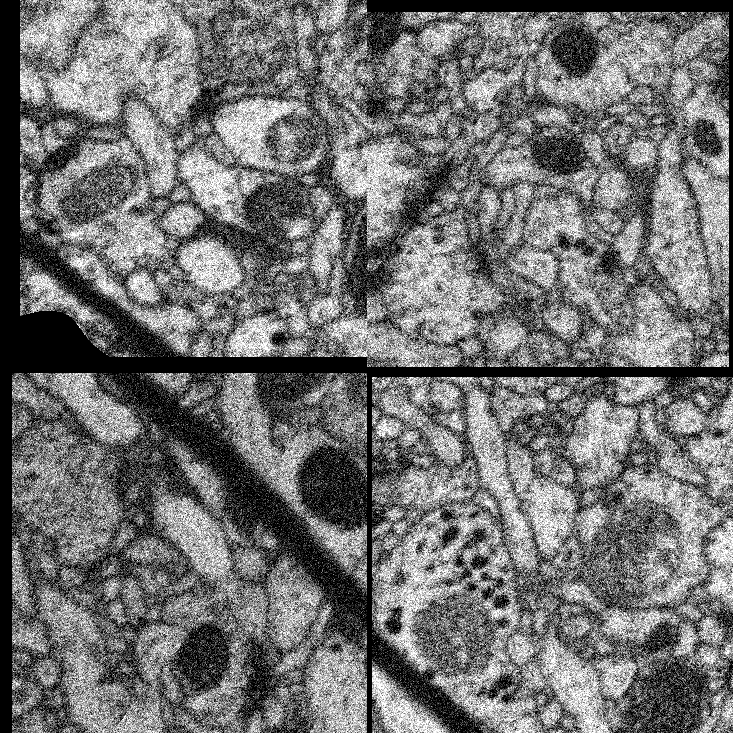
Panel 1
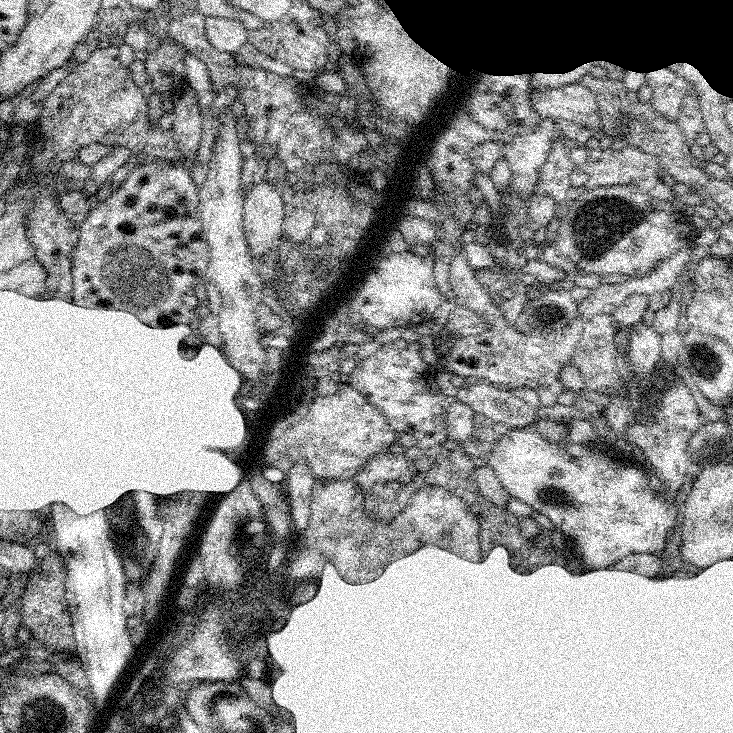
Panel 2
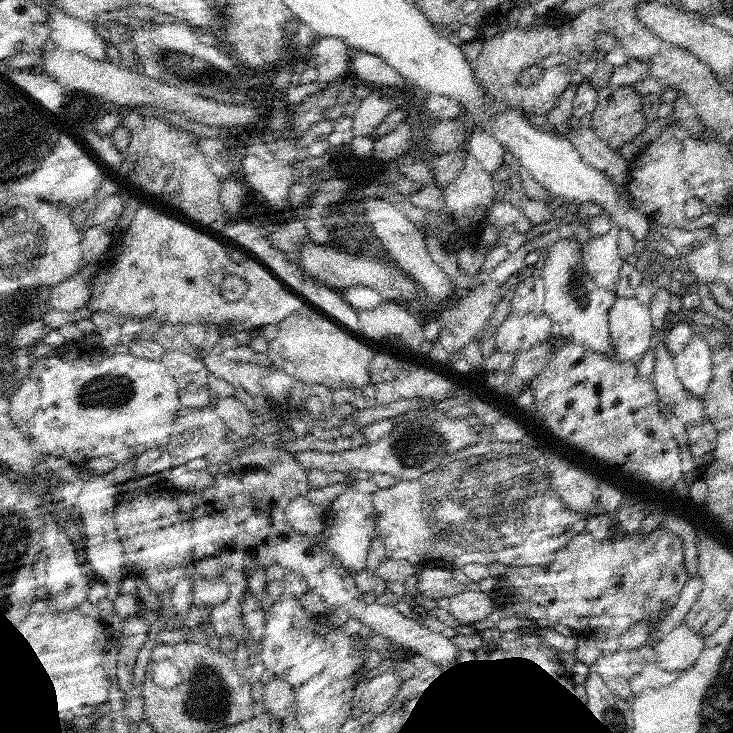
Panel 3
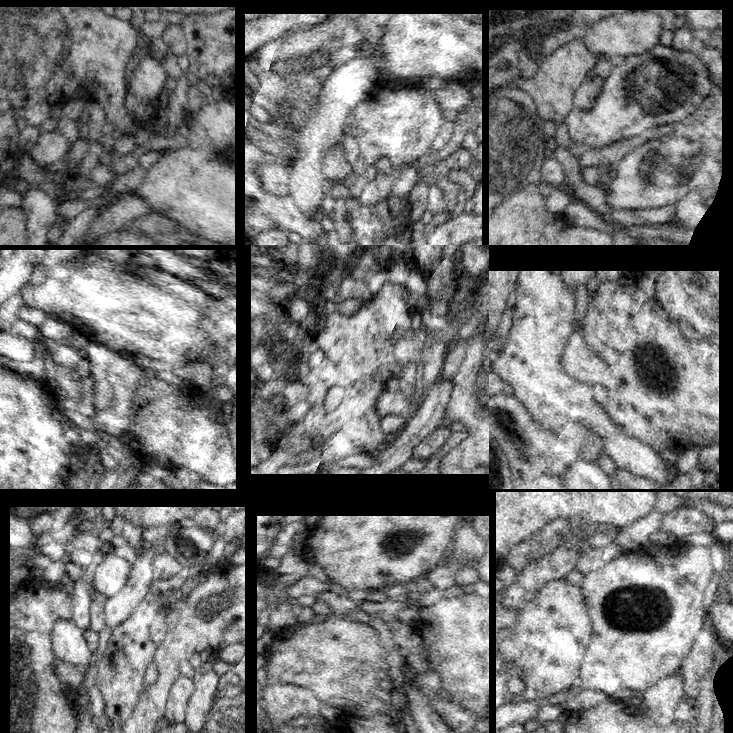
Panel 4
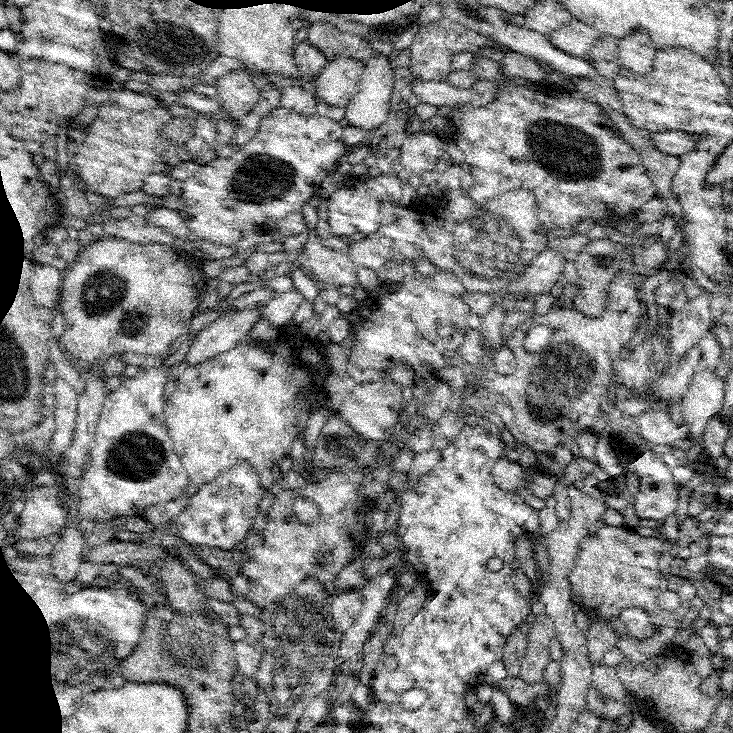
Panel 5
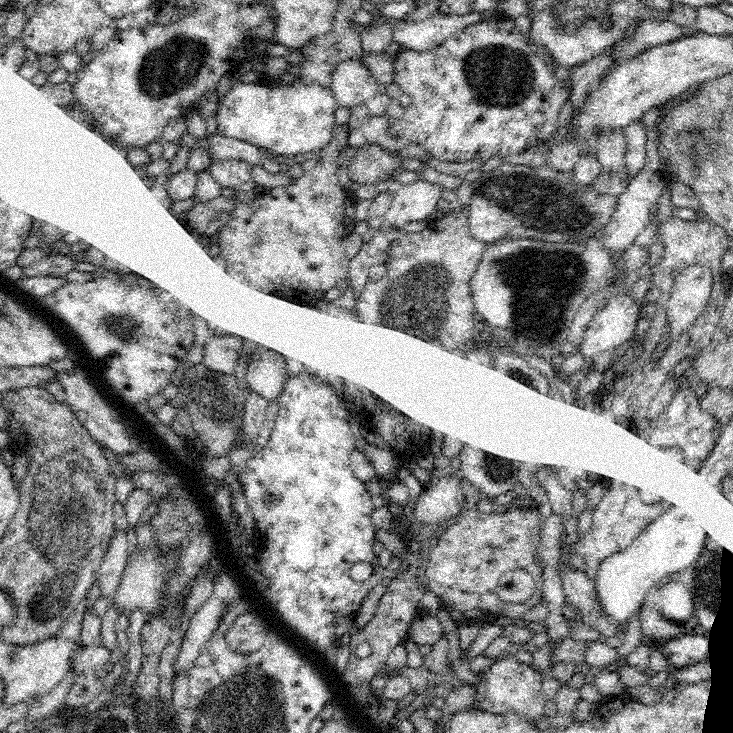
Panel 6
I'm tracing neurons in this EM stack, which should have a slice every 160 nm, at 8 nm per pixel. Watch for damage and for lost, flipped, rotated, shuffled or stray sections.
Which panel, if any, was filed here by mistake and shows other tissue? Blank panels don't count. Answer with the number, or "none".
none

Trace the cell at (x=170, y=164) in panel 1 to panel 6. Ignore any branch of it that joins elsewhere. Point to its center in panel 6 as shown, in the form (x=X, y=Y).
(x=31, y=673)

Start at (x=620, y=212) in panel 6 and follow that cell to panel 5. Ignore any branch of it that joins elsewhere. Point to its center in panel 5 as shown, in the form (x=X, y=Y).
(x=684, y=329)

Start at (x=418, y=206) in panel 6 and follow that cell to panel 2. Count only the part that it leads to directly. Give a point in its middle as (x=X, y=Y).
(x=264, y=208)

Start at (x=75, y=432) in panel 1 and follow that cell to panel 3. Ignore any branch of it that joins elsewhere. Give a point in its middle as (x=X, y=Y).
(x=616, y=117)

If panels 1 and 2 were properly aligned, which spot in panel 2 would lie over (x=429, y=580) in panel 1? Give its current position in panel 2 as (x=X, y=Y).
(x=128, y=219)

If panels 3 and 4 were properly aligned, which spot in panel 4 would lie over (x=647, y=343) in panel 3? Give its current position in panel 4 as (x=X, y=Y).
(x=101, y=592)

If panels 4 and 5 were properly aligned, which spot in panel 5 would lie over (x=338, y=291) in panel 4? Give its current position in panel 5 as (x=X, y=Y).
(x=500, y=685)

